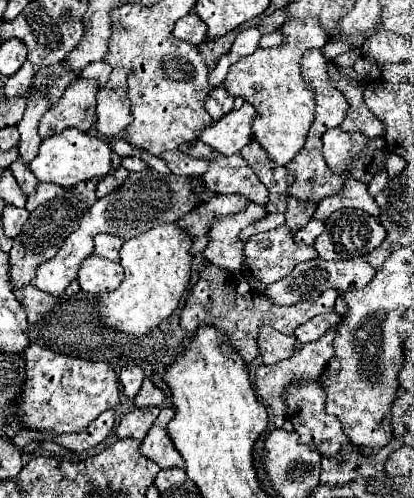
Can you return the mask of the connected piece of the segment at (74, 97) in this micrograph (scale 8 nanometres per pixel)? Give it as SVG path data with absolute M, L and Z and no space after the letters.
M79 77L73 81L61 99L49 107L49 111L39 121L39 135L47 139L55 133L61 133L67 127L75 127L79 131L87 131L95 121L95 95L99 85L95 79Z

